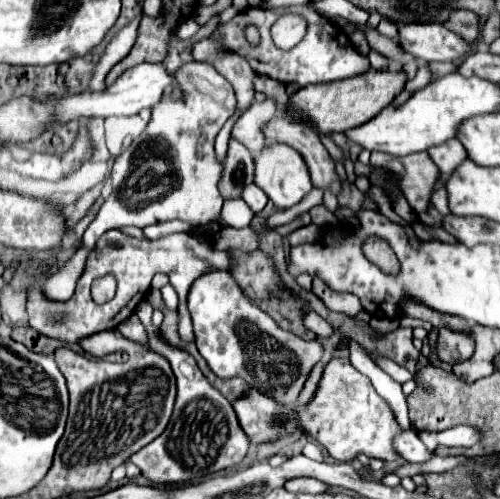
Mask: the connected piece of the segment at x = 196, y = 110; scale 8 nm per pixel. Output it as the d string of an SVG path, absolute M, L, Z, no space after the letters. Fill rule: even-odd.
M190 62L182 66L175 78L182 88L186 88L186 100L162 100L158 108L152 108L152 120L144 134L134 140L134 144L120 154L114 162L112 170L112 182L114 182L114 194L102 204L98 216L88 226L82 238L82 248L72 256L72 260L56 272L52 278L48 278L42 286L42 292L50 300L66 302L74 294L76 280L80 278L80 272L84 270L88 254L94 250L98 238L112 230L122 226L148 226L158 224L166 220L188 220L192 224L208 224L218 220L222 210L222 196L218 192L218 176L222 174L222 164L216 160L214 154L214 138L224 126L224 122L234 114L236 100L232 84L216 72L210 64L204 62ZM144 156L168 156L166 160L172 164L172 172L164 176L164 180L154 186L154 194L146 188L146 178L150 172L150 162L146 162ZM121 189L130 196L119 196Z

